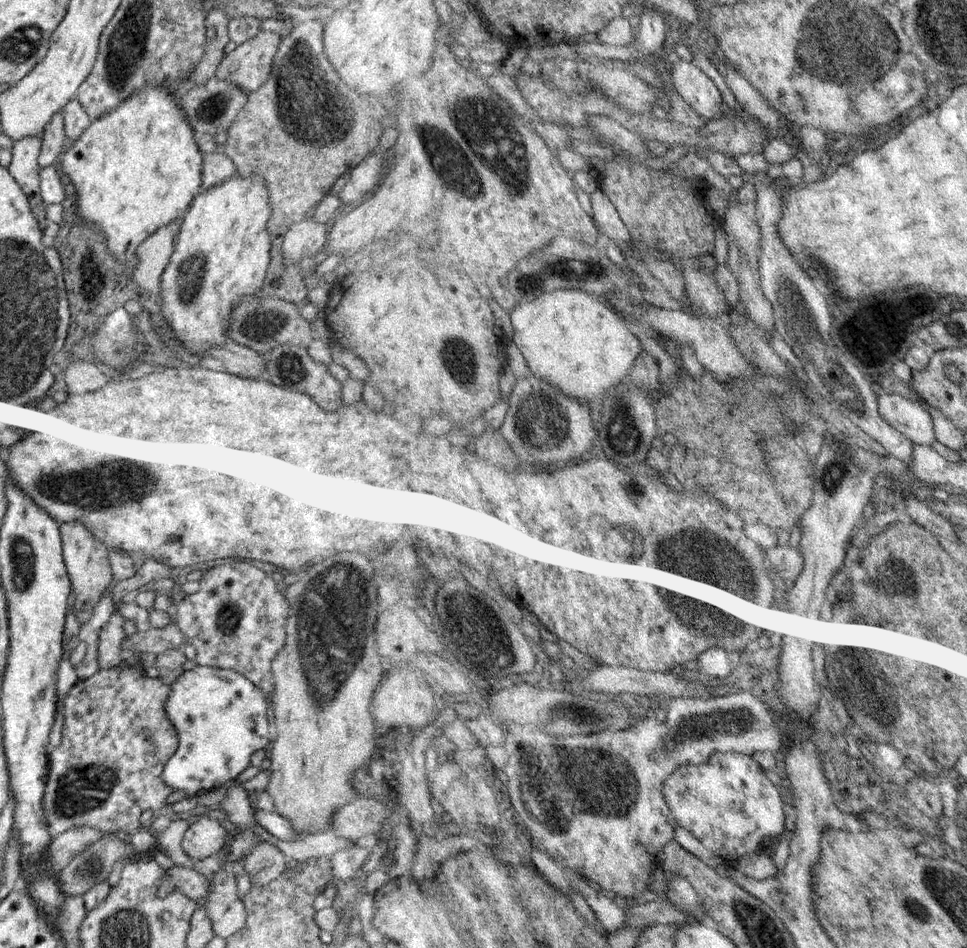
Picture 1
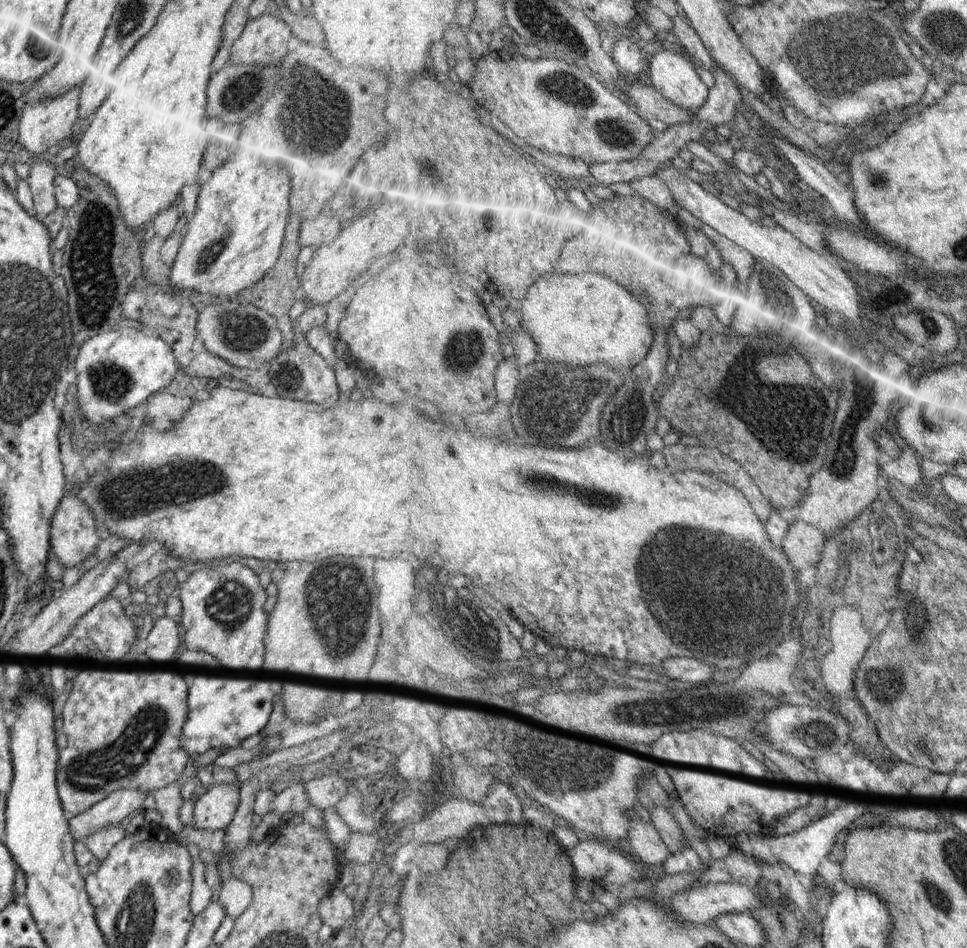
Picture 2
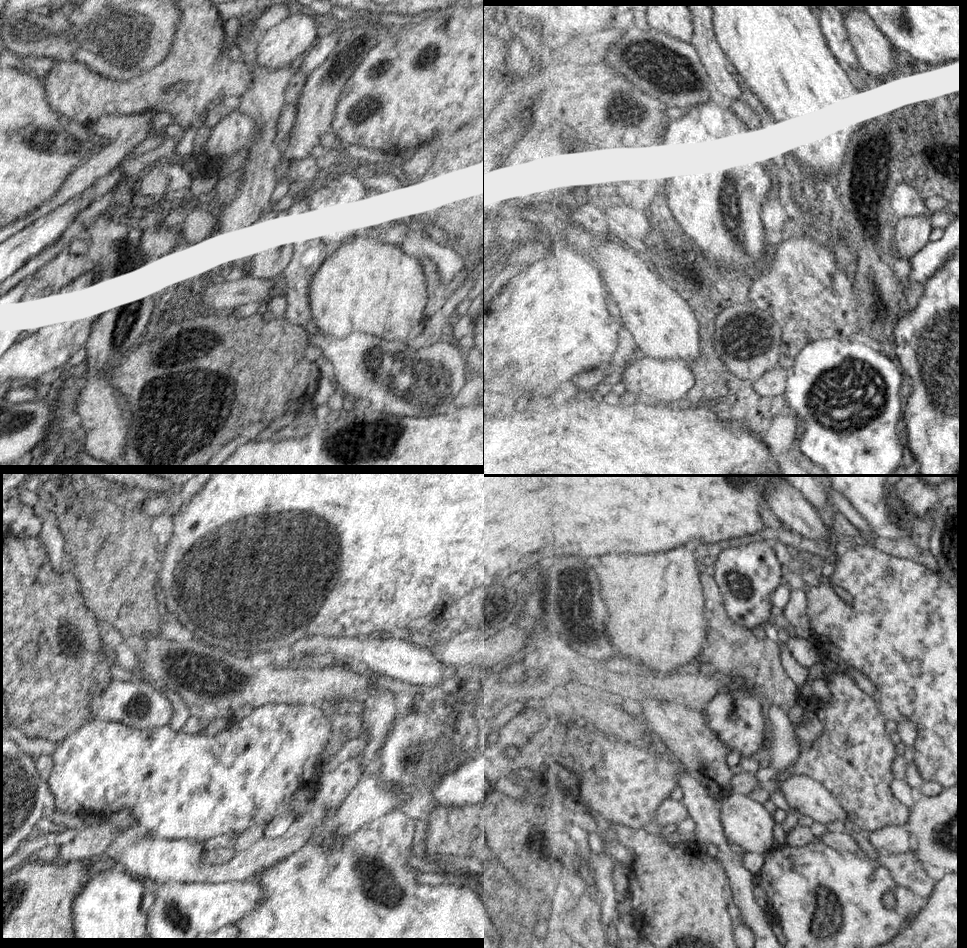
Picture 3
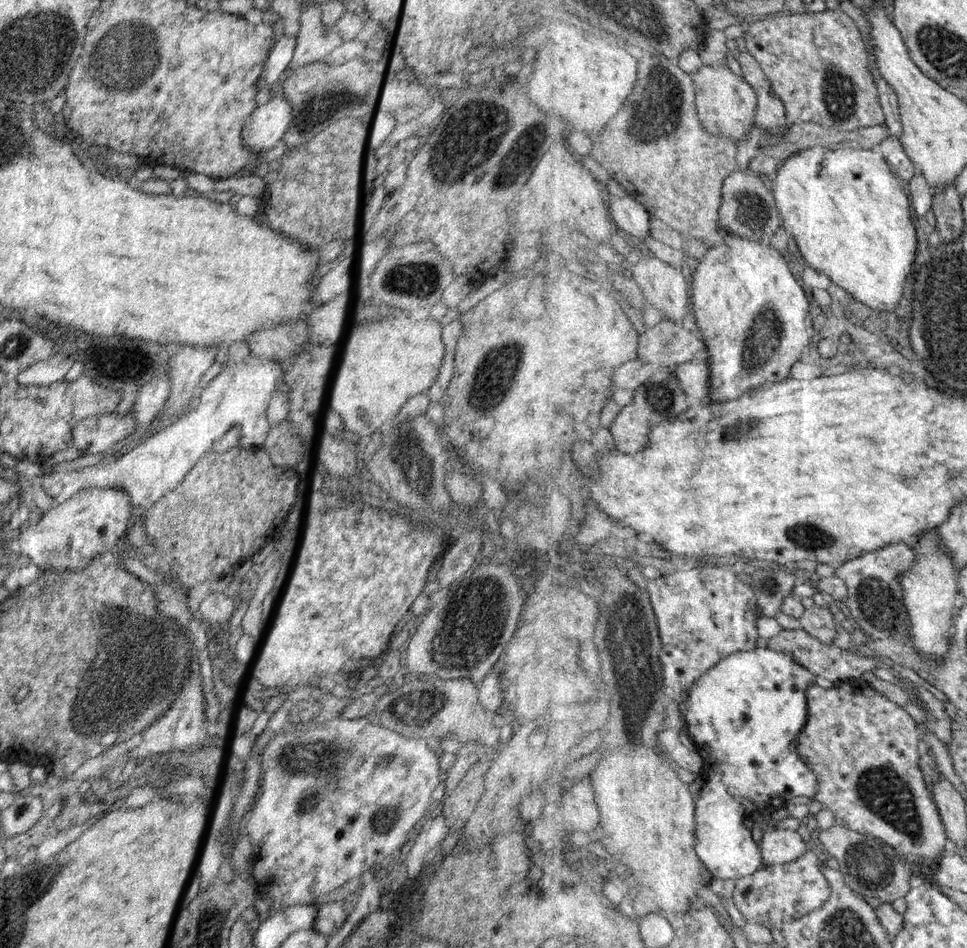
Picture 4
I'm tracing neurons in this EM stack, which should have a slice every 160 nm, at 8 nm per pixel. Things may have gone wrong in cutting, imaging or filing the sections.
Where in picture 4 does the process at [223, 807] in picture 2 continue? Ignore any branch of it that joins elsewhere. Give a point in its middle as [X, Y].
[779, 846]

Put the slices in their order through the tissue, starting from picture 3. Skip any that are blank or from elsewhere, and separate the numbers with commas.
3, 2, 1, 4

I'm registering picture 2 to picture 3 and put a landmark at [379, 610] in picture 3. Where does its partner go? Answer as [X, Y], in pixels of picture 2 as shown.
[595, 629]

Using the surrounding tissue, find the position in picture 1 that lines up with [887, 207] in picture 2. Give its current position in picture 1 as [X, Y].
[895, 197]

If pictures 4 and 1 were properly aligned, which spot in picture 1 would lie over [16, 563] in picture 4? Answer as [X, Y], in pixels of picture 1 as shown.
[964, 549]

